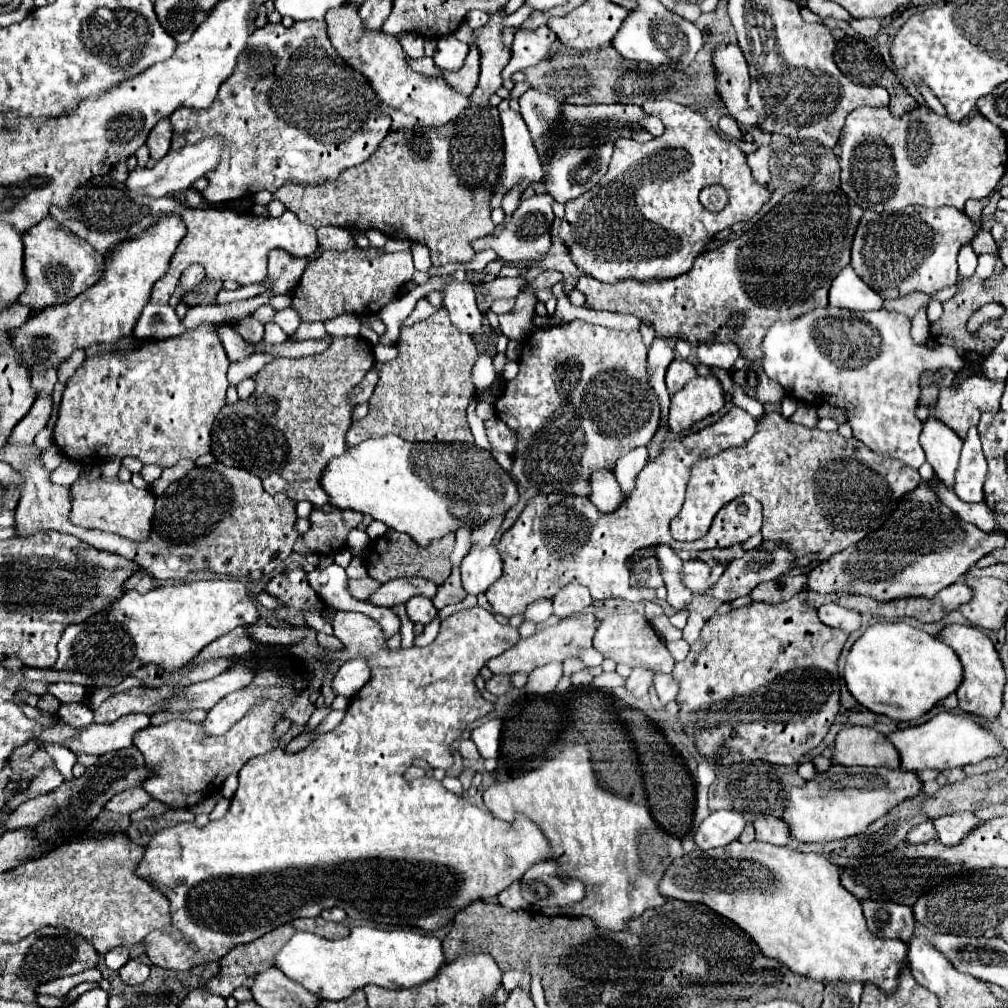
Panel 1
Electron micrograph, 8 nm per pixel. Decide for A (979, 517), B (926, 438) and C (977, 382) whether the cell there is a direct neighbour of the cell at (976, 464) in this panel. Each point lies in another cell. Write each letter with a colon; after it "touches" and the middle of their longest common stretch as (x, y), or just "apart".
A: touches (962, 499)
B: touches (957, 463)
C: touches (968, 430)

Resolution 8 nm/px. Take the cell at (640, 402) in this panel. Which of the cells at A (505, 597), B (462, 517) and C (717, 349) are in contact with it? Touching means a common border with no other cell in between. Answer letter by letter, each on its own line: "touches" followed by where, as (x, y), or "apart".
A: touches (560, 492)
B: touches (514, 480)
C: apart

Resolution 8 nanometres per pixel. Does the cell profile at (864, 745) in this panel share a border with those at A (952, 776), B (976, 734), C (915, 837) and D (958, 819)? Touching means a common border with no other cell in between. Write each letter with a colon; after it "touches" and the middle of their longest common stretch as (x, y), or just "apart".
A: apart
B: touches (896, 749)
C: apart
D: apart

